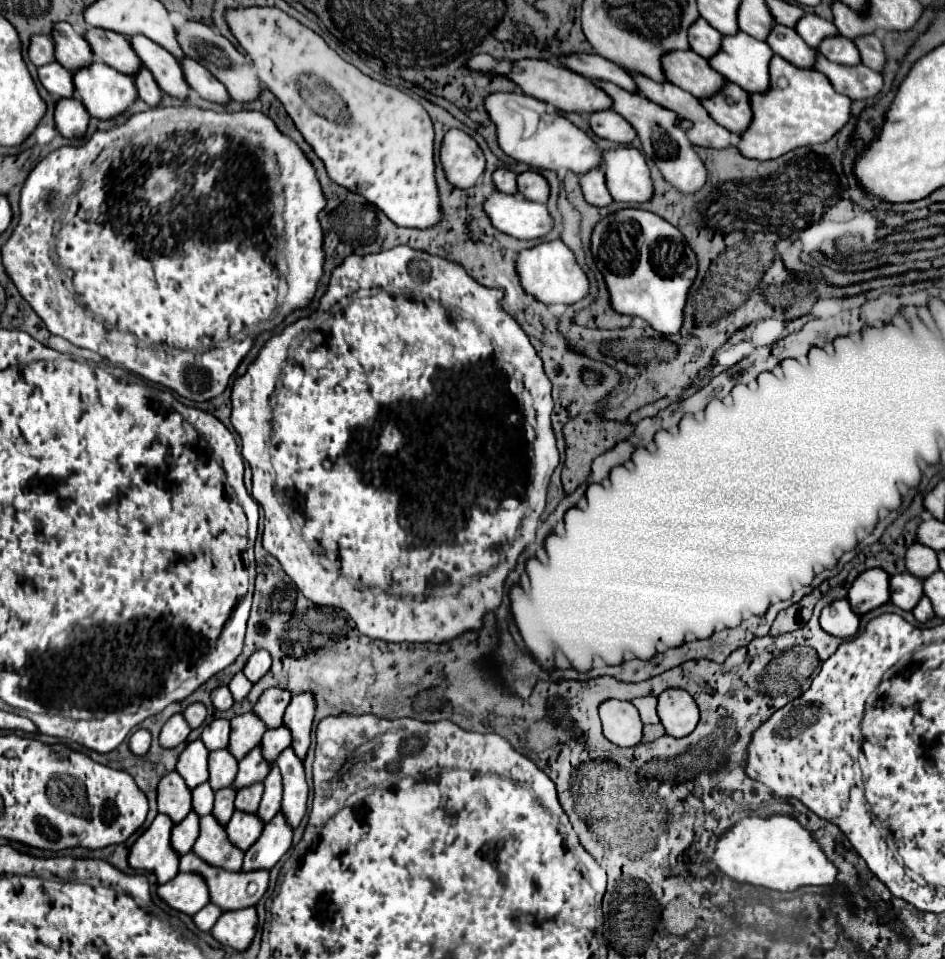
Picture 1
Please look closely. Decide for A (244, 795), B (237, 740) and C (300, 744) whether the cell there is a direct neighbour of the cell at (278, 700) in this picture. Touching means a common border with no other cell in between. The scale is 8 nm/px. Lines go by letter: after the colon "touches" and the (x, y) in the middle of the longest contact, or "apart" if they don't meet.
A: apart
B: touches (260, 718)
C: touches (286, 709)

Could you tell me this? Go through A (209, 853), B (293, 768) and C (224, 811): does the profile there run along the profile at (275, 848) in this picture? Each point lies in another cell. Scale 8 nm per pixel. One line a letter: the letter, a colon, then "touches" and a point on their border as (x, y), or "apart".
A: touches (243, 860)
B: touches (287, 818)
C: apart

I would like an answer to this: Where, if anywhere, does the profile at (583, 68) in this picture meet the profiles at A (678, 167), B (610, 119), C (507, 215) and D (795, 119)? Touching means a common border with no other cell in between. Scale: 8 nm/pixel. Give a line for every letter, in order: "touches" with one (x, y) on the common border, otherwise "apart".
A: touches (617, 85)
B: apart
C: apart
D: apart

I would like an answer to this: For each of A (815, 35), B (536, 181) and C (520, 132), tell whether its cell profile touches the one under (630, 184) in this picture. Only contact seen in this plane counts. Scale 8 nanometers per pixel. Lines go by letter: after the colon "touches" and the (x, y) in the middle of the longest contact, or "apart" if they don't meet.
A: apart
B: apart
C: touches (601, 159)

